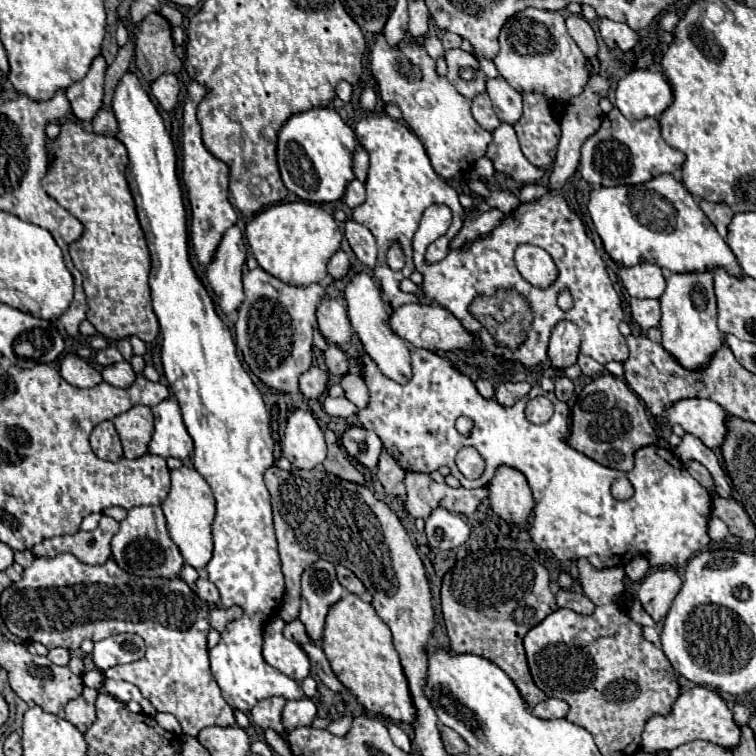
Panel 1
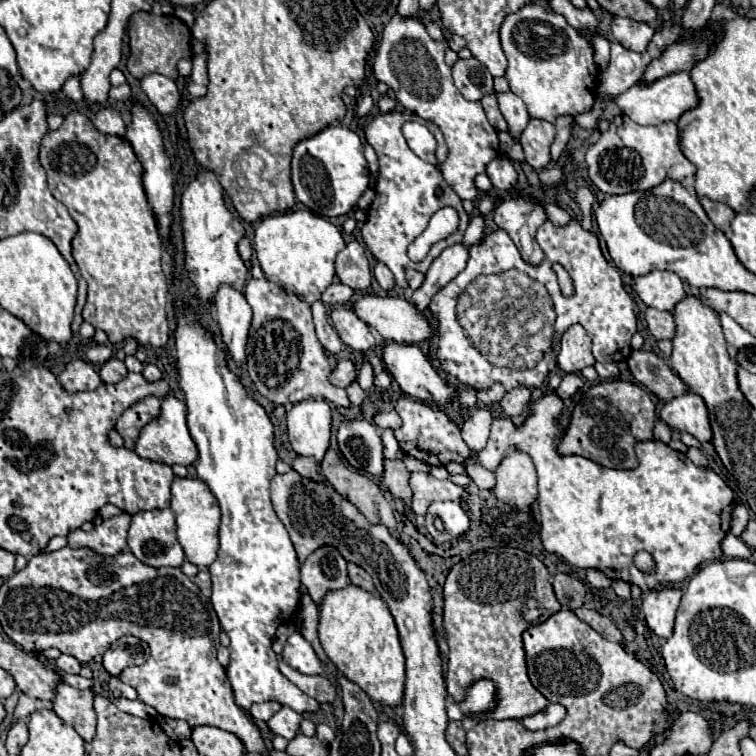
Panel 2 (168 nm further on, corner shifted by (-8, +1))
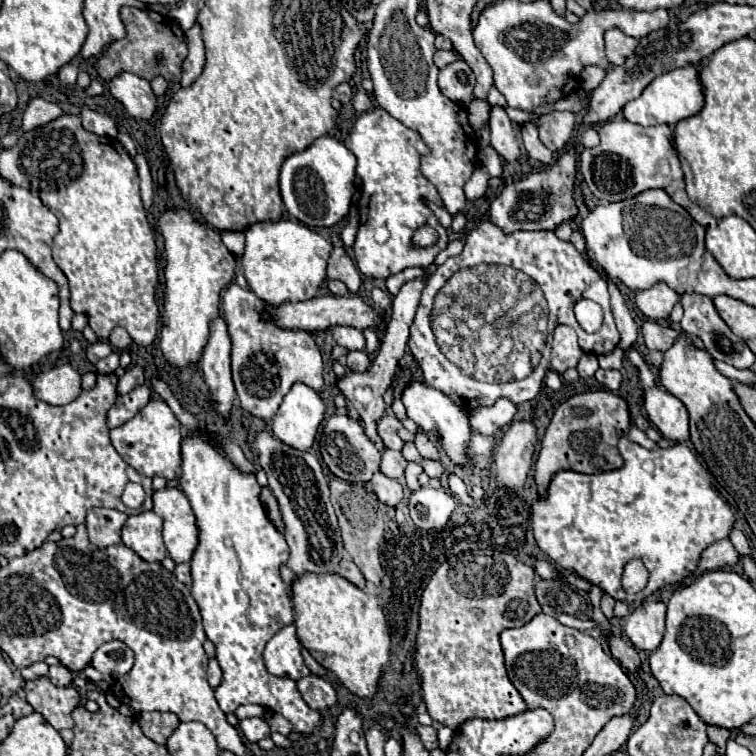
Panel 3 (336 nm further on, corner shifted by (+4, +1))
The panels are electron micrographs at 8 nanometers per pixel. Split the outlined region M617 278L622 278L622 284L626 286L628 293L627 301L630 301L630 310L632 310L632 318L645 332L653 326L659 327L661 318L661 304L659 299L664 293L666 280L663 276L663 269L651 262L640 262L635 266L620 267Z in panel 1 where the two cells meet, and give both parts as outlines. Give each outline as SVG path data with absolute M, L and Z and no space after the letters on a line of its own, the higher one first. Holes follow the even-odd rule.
M643 261L635 266L620 267L617 278L622 278L628 297L660 299L666 287L663 269L651 262Z
M628 297L632 318L645 332L653 326L659 327L661 318L661 304L657 298L634 298Z

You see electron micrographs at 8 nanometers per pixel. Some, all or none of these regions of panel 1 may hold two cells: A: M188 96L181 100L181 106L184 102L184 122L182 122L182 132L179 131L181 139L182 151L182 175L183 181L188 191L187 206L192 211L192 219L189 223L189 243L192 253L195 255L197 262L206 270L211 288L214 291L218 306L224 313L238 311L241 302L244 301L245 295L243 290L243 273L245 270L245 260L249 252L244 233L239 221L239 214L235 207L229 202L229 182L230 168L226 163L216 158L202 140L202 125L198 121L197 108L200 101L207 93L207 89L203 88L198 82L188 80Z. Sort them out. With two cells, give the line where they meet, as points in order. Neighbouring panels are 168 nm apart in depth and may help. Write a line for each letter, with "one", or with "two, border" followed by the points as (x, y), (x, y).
A: two, border (238, 224), (232, 225), (222, 235), (210, 261), (203, 266)

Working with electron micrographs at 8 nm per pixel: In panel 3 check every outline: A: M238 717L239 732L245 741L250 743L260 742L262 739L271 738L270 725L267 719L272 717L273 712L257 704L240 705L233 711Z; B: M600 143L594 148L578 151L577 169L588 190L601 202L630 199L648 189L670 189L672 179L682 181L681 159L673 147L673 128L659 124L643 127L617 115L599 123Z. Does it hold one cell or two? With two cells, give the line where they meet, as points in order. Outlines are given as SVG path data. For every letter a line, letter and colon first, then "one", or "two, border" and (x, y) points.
A: two, border (267, 713), (260, 716), (249, 716), (240, 720)
B: one

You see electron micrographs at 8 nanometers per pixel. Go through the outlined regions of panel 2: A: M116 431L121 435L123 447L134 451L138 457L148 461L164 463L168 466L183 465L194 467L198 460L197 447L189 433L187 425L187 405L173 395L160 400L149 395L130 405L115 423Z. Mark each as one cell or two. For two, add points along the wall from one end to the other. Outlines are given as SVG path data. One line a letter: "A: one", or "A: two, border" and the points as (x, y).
A: two, border (161, 400), (158, 414), (139, 431), (133, 449)

